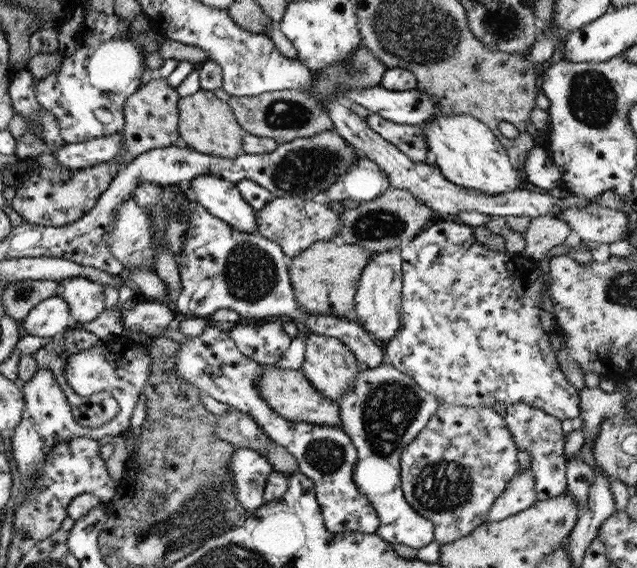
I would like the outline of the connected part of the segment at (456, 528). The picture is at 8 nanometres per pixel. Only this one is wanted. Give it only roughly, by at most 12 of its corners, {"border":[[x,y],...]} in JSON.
{"border":[[441,404],[400,489],[450,543],[517,472],[492,407]]}

